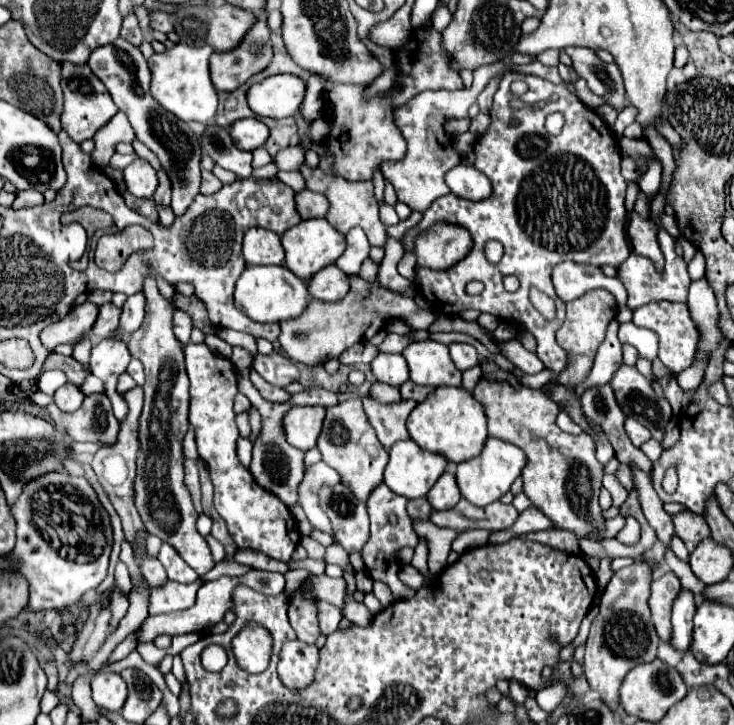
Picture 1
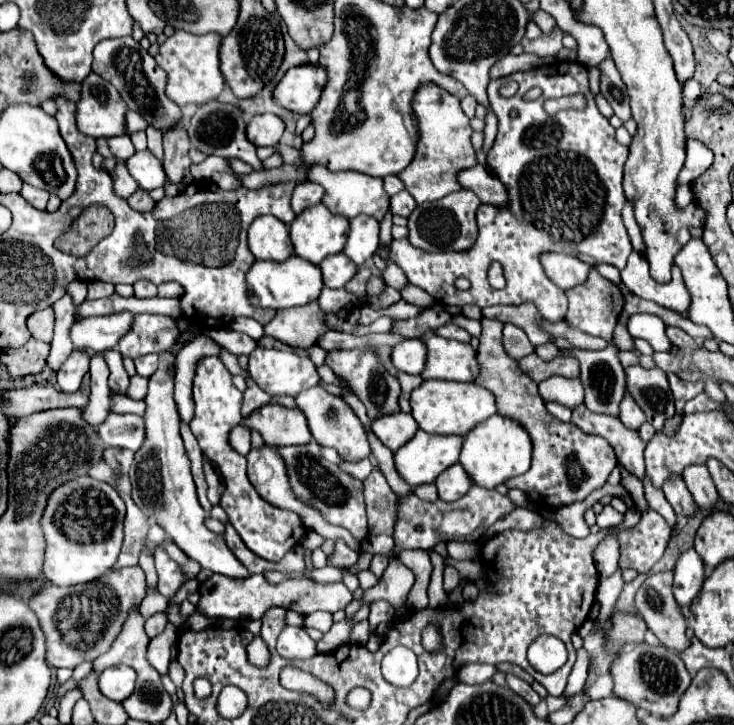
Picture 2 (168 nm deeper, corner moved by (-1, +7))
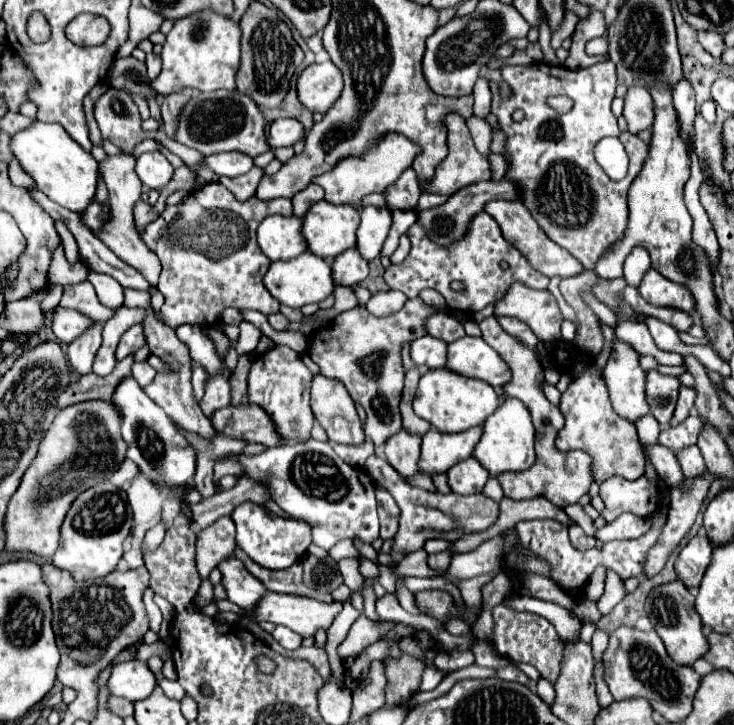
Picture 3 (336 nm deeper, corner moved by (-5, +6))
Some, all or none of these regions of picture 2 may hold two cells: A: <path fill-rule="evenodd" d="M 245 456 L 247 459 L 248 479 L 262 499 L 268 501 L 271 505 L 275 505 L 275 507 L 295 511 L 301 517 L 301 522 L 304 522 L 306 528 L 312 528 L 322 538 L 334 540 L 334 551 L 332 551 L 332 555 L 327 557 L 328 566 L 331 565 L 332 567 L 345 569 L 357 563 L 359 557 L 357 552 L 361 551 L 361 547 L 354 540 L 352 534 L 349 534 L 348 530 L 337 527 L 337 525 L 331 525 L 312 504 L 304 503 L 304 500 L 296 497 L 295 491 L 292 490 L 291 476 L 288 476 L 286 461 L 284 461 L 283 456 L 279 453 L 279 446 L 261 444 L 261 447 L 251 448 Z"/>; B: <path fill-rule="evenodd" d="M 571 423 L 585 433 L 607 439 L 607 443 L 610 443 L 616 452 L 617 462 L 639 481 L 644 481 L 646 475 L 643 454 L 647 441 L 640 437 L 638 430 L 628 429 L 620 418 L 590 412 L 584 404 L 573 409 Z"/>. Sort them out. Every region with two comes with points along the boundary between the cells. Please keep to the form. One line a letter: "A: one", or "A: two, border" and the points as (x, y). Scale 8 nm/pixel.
A: two, border (334, 540), (341, 538), (356, 552)
B: one

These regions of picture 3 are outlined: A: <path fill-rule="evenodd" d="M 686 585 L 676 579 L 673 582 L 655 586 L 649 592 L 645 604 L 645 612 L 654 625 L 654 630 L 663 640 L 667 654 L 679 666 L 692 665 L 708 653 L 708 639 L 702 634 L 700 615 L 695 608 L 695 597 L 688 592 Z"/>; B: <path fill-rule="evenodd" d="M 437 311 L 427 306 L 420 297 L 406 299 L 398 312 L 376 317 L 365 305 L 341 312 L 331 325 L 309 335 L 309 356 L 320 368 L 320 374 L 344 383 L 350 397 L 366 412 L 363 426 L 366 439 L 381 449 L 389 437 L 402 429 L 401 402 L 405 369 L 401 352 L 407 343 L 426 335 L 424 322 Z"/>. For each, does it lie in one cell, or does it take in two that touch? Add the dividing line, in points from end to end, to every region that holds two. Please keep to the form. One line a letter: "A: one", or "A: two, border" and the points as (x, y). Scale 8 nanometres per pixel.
A: one
B: one

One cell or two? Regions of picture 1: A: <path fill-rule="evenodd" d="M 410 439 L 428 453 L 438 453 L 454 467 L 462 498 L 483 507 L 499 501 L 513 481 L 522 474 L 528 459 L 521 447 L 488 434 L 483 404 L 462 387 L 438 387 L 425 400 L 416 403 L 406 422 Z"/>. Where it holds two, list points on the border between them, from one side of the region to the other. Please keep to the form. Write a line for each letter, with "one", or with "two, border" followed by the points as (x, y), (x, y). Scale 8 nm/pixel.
A: two, border (489, 434), (482, 445), (481, 451), (476, 456), (460, 461), (454, 467)

